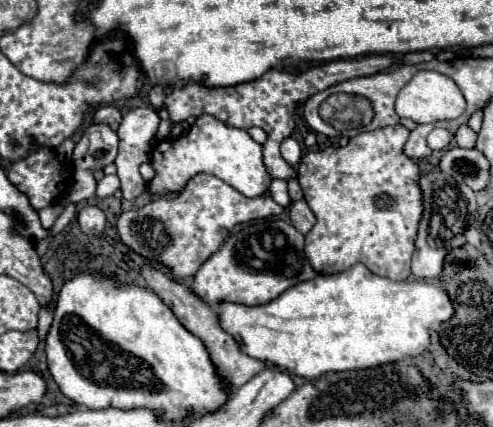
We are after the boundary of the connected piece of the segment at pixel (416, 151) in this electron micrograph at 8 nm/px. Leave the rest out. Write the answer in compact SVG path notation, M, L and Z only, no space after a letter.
M420 124L411 131L411 134L404 146L404 153L409 158L414 160L420 160L420 158L428 158L432 154L432 150L427 144L427 136L430 134L430 130L434 130L434 126L429 124Z

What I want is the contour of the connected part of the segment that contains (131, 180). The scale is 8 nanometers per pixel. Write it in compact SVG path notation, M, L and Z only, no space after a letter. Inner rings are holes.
M134 108L130 110L124 118L122 118L122 124L118 128L118 140L120 140L120 146L118 146L118 156L114 160L116 168L118 168L118 178L120 178L120 190L124 194L126 200L134 200L136 196L144 194L148 182L140 176L138 168L140 164L146 164L150 162L150 152L152 152L152 138L158 130L158 124L160 124L160 116L156 114L156 110L152 108Z

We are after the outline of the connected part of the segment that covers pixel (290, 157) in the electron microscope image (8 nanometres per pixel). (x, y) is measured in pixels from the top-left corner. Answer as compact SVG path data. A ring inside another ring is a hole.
M286 138L282 144L280 144L280 152L282 152L282 158L290 164L290 166L296 166L300 162L300 156L302 156L302 150L298 146L298 142L294 138Z

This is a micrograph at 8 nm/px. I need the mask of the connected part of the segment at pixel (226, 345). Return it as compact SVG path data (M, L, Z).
M146 266L146 268L142 270L142 274L144 274L144 278L146 278L146 284L164 300L164 304L168 304L168 308L172 308L172 312L176 314L176 318L180 320L180 324L182 324L188 332L192 332L194 336L198 336L198 338L204 342L204 346L206 346L206 350L208 350L208 354L210 354L210 360L212 360L212 364L214 364L214 368L216 368L216 374L222 378L224 386L226 386L230 392L238 390L242 384L246 384L246 382L252 380L258 372L264 370L264 362L262 362L262 360L256 360L256 358L250 358L248 354L244 354L244 352L240 350L238 342L234 340L234 336L230 336L228 332L222 330L220 318L218 318L218 310L214 310L212 306L204 304L196 294L192 294L192 290L190 290L188 286L184 286L184 284L168 278L166 274L162 274L160 270L156 270L156 268L152 268L152 266Z

